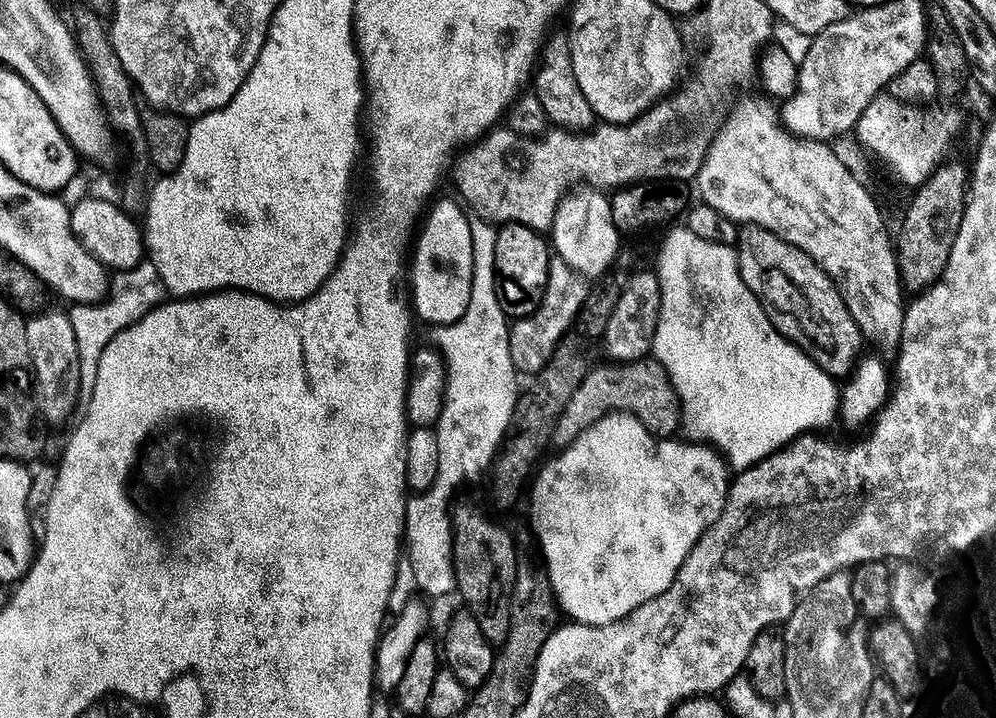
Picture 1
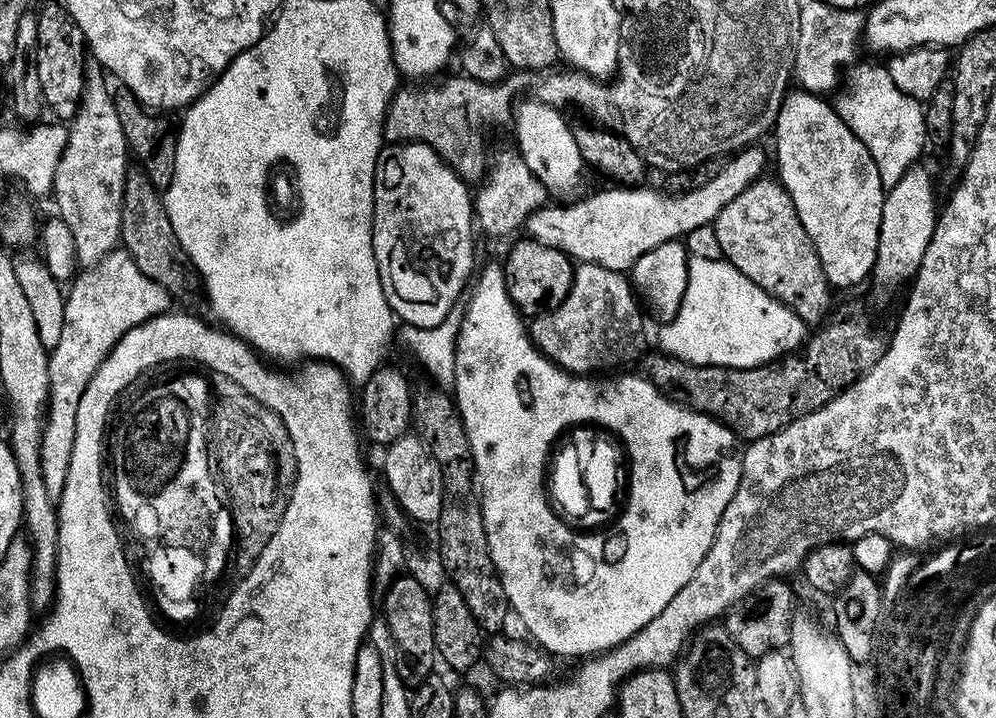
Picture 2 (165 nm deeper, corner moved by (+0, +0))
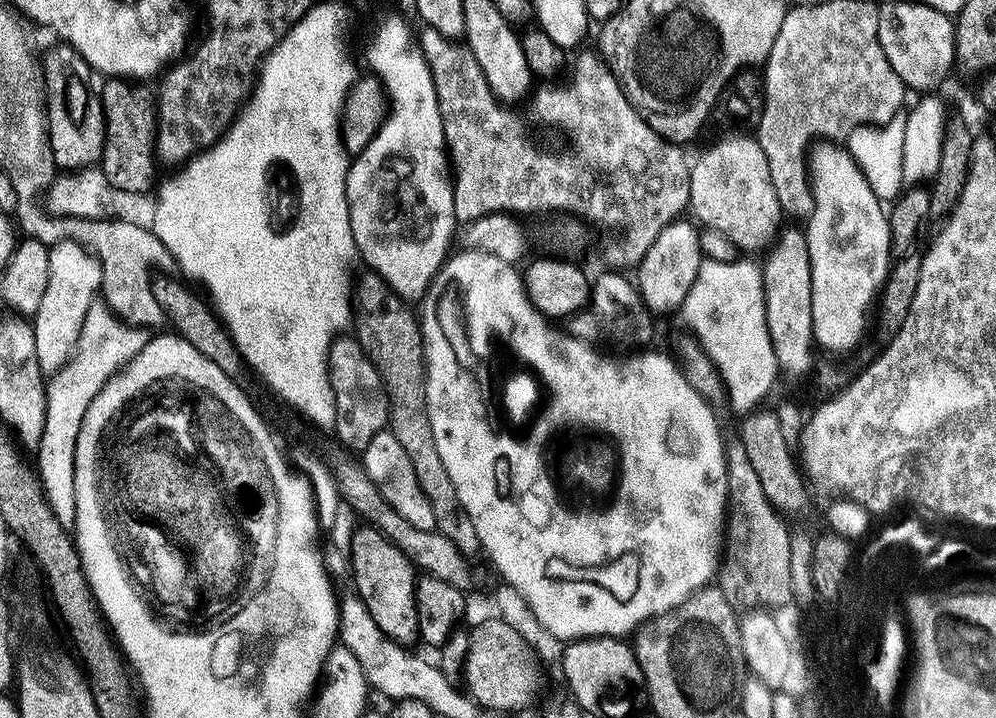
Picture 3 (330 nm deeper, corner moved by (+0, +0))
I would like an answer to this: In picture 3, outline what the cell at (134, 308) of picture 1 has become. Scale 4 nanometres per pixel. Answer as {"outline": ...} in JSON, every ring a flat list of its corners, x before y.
{"outline":[[93,302,90,310,86,310,86,318,82,322,82,330,78,338,76,352,69,360,68,364,62,370,51,373,50,379,46,384,46,426,42,430,40,444,34,449,34,467,40,473,40,481,44,487,46,498,58,518,65,526,75,525,76,522,76,494,74,480,74,452,78,442,78,430,82,426,82,418,86,418,86,410,90,402,94,402,94,394,106,386,110,377,115,376,125,363,132,359,136,353,142,350,146,342,137,327,129,326,112,311,107,303]]}

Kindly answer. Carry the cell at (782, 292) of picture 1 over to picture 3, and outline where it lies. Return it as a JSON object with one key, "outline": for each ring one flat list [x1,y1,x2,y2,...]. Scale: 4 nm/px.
{"outline":[[736,132,733,136,724,136,720,141,717,142,713,148,708,148,700,157,697,158,696,162,691,165,691,172,689,174,690,180,690,212,693,217,703,227,713,228,714,230,719,230,721,234,726,234,726,238,730,238,730,242,734,242,734,246,737,250,744,254,756,254,752,252,763,253,765,250,768,250,772,247,773,241,776,240,778,233,781,231,782,224,782,213,780,210,780,203,778,202,778,194,774,194,774,186,770,182,770,166,766,166,766,154,762,154,762,146,756,140,755,135,748,134,748,136,743,136,742,133]]}

